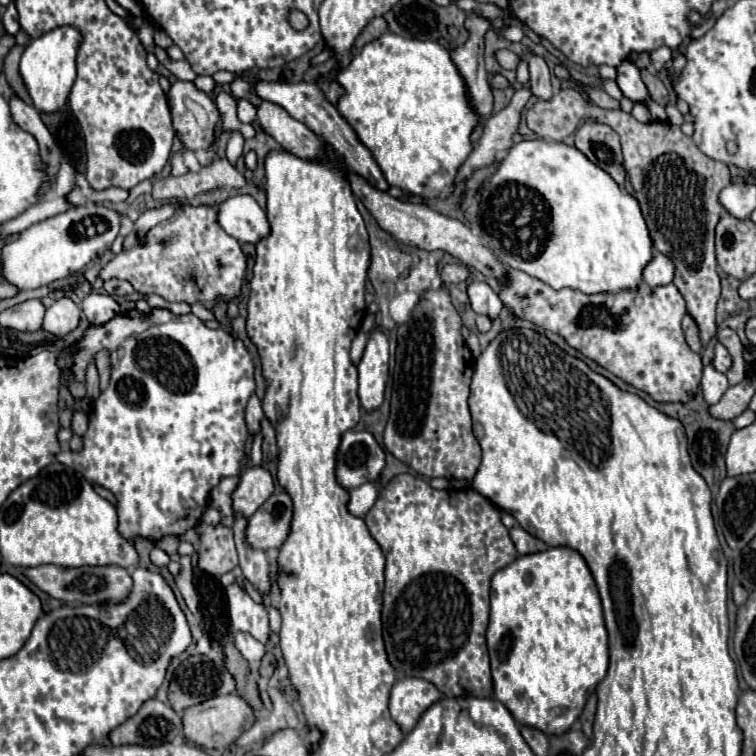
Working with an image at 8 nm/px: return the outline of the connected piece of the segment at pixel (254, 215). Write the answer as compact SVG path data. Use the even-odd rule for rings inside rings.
M235 195L217 205L217 219L223 231L241 243L255 245L271 231L265 211L251 195Z

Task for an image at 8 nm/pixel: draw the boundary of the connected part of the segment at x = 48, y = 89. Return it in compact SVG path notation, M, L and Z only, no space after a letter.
M63 25L63 27L43 33L41 37L33 39L25 47L19 71L25 81L25 87L29 89L35 109L45 111L45 113L53 113L53 111L59 111L67 103L69 91L75 81L77 51L79 51L81 41L83 41L83 35L79 33L79 29L75 29L71 25Z

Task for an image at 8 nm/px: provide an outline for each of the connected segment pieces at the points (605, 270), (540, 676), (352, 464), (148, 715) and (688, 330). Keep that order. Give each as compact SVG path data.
M553 141L515 143L499 169L481 189L483 243L505 265L519 269L553 289L575 289L585 295L619 293L641 285L643 269L651 263L653 245L639 201L623 191L609 173L591 163L581 151Z
M551 547L543 553L517 557L491 579L491 619L487 627L493 695L511 715L543 733L559 735L581 715L587 697L605 677L609 665L607 631L593 575L585 559L567 547Z
M347 431L337 451L337 483L341 487L359 487L375 481L385 467L385 453L369 431Z
M149 699L143 703L135 717L121 723L111 731L109 739L115 747L119 745L161 745L171 743L183 733L181 715L159 699Z
M685 315L685 317L683 317L683 333L685 333L685 341L687 341L687 345L691 347L691 351L695 351L695 353L701 353L699 331L697 331L697 325L695 325L695 321L693 321L689 315Z

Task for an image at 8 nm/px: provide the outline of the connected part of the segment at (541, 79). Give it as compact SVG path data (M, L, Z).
M531 55L529 57L529 73L531 73L531 91L537 99L541 101L551 101L553 91L551 91L551 83L549 83L549 67L545 65L545 61L539 55Z

